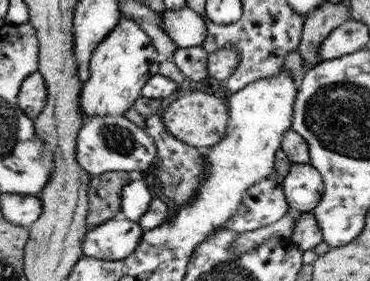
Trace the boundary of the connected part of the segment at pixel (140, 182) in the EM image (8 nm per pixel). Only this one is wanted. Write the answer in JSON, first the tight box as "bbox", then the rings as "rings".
{"bbox":[120,175,151,223],"rings":[[[137,175],[124,189],[120,215],[130,219],[131,222],[139,223],[139,218],[149,210],[149,204],[151,204],[150,186],[150,182],[145,182],[145,178]]]}

